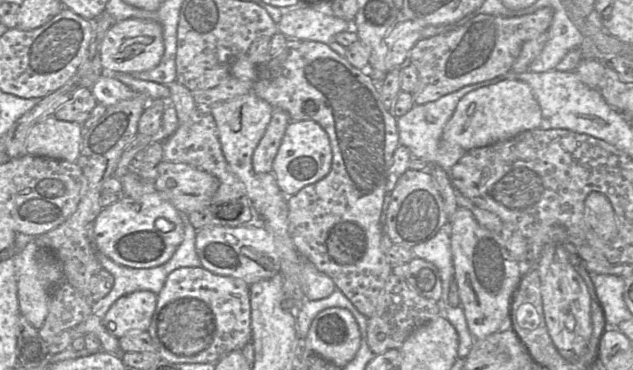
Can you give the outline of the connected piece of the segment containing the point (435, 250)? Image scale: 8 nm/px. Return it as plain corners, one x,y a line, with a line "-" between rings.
447,222
431,239
424,241
422,243
419,243
415,246
412,246
411,248
412,248
412,251
415,257
431,262
438,268
440,276
441,276
441,281
442,281
441,301
444,301
444,303
447,303
448,298
446,298
446,293
448,290
448,286
449,286
449,291
450,291
450,284
454,277
454,268
453,268
452,251
451,251
451,224
450,222

